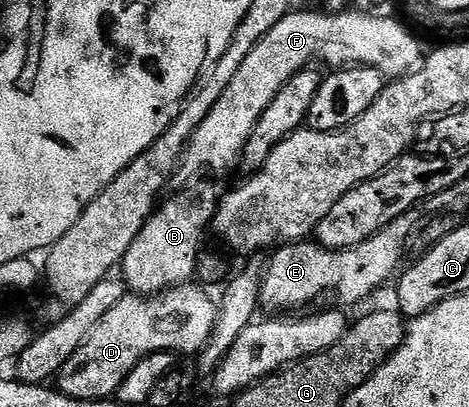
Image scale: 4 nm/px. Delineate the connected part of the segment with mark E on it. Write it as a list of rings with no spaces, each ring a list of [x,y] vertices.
[[[411,212],[392,220],[392,224],[364,240],[364,244],[356,244],[347,250],[324,250],[314,240],[279,245],[262,275],[261,305],[270,310],[294,310],[325,294],[335,294],[346,307],[372,297],[390,277],[393,279],[399,273],[402,257],[410,246],[410,237],[418,226],[416,215]]]

